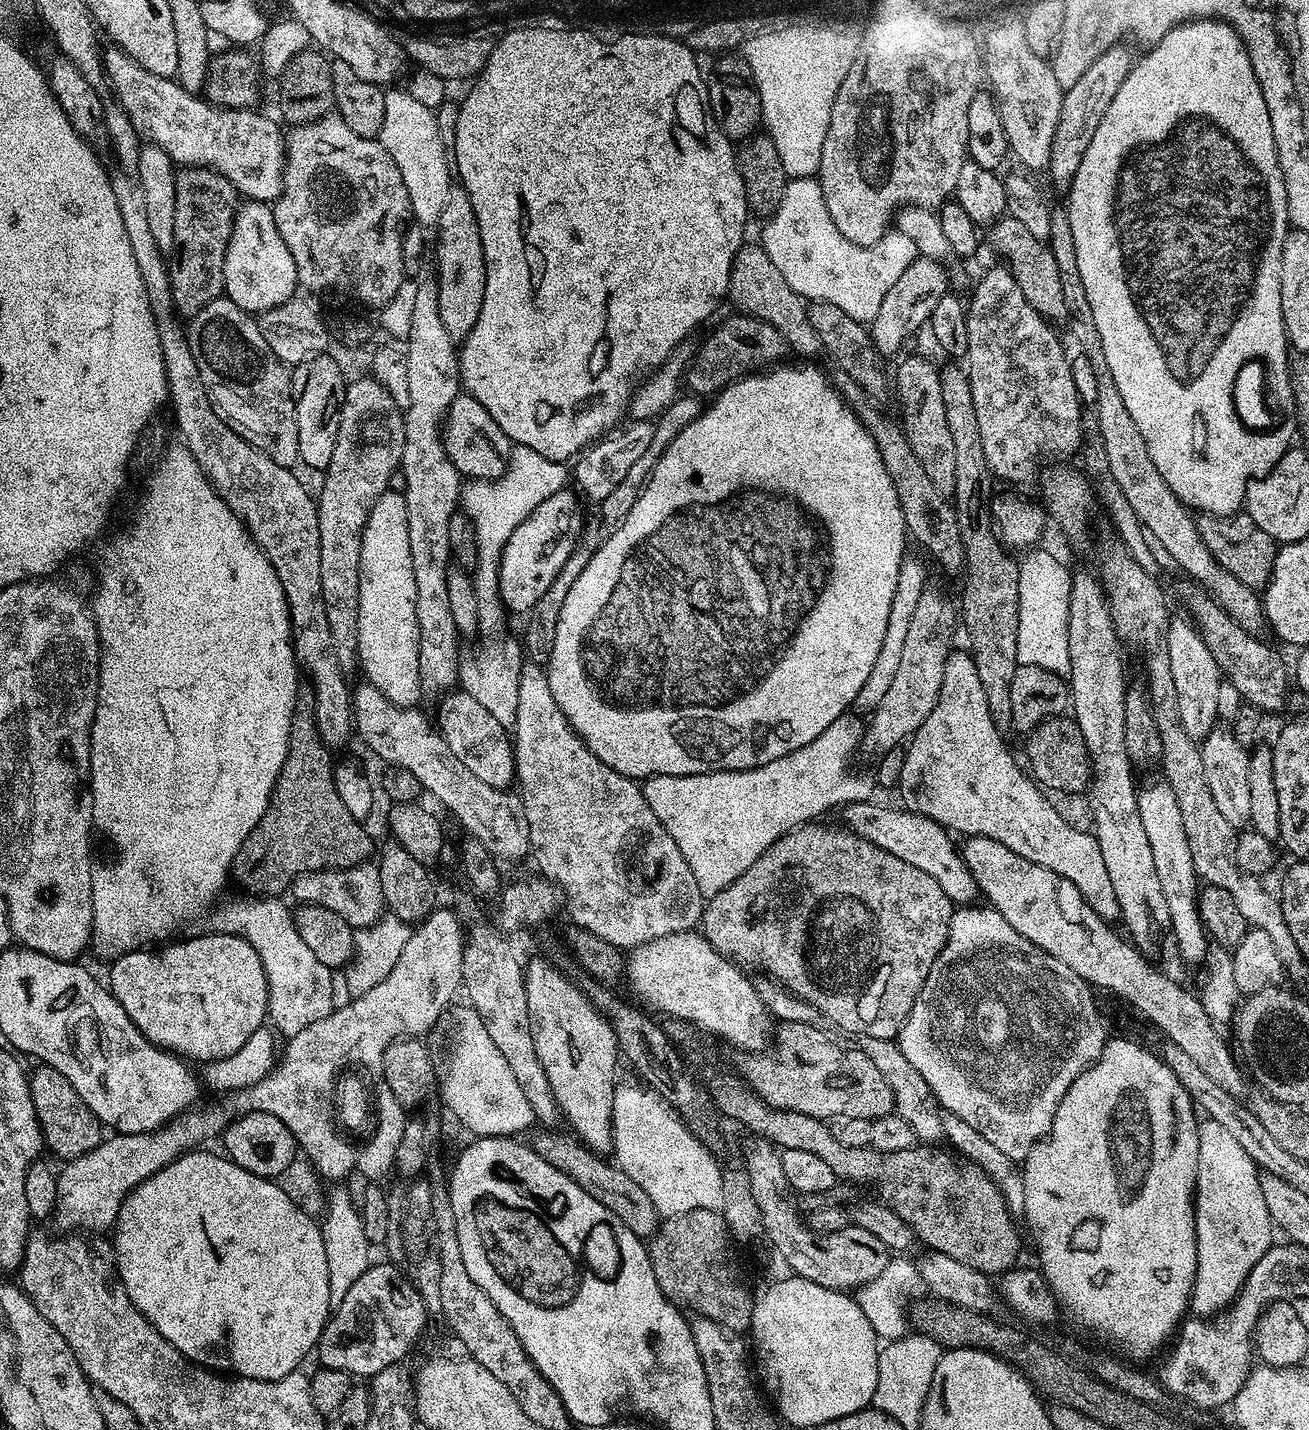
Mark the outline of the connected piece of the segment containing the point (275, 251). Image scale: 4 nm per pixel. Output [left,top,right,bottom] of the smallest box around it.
[223,199,297,314]

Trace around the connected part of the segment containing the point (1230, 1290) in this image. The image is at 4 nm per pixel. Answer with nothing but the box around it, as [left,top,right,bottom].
[1190,1118,1274,1318]

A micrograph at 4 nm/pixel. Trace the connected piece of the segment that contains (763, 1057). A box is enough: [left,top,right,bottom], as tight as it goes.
[738,1022,894,1122]

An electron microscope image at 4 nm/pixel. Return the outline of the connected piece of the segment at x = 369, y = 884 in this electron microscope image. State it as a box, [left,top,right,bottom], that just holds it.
[290,862,385,930]

